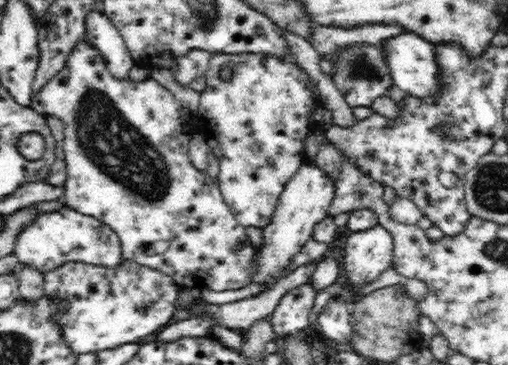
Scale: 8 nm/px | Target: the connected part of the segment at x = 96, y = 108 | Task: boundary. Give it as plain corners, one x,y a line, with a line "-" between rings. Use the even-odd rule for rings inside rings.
84,31
84,37
72,47
70,55
66,57
65,66
36,95
30,97
28,104
48,118
57,119
63,125
64,153
66,168
68,168
68,181
64,185
66,189
65,205
80,211
80,213
100,218
114,228
114,231
120,236
125,259
156,268
172,277
176,285
184,284
184,287
199,289
204,287
216,291
226,291
227,289
240,289
247,285
247,269
253,256
254,245
245,234
245,226
238,223
233,211
223,198
219,184
212,176
206,175
204,171
192,163
189,154
190,127
192,127
188,123
189,116
182,102
176,98
176,94
169,87
152,77
141,82
114,79
108,71
100,49
89,37
86,37

